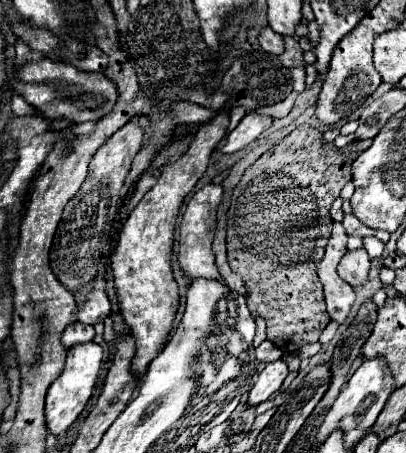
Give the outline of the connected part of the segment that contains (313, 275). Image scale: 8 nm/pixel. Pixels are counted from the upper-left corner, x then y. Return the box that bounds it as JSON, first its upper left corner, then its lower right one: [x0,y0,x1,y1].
[227,124,371,354]

